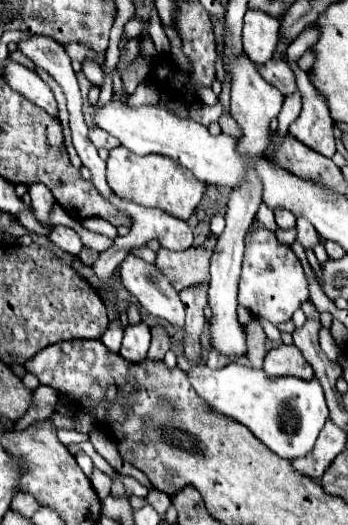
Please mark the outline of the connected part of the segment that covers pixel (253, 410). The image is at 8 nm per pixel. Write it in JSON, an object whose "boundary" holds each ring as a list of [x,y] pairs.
{"boundary":[[[193,363],[187,371],[187,377],[197,395],[203,397],[215,413],[239,421],[275,455],[285,459],[295,459],[309,453],[329,417],[317,377],[311,381],[295,377],[269,377],[263,369],[249,369],[243,365],[209,369],[205,363]]]}

